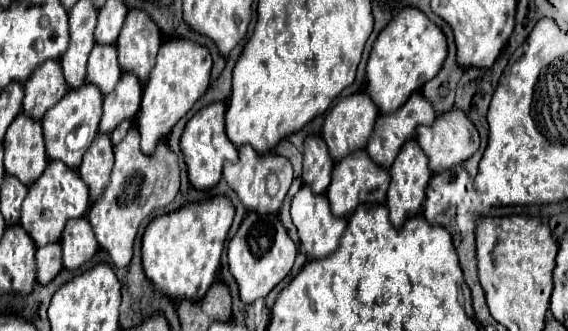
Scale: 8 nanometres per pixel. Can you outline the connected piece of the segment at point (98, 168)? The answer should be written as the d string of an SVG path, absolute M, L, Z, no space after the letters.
M98 133L98 137L94 137L94 145L90 145L90 149L84 153L82 165L78 167L78 173L90 187L90 201L96 201L98 195L108 185L112 165L114 155L110 137L106 133Z

